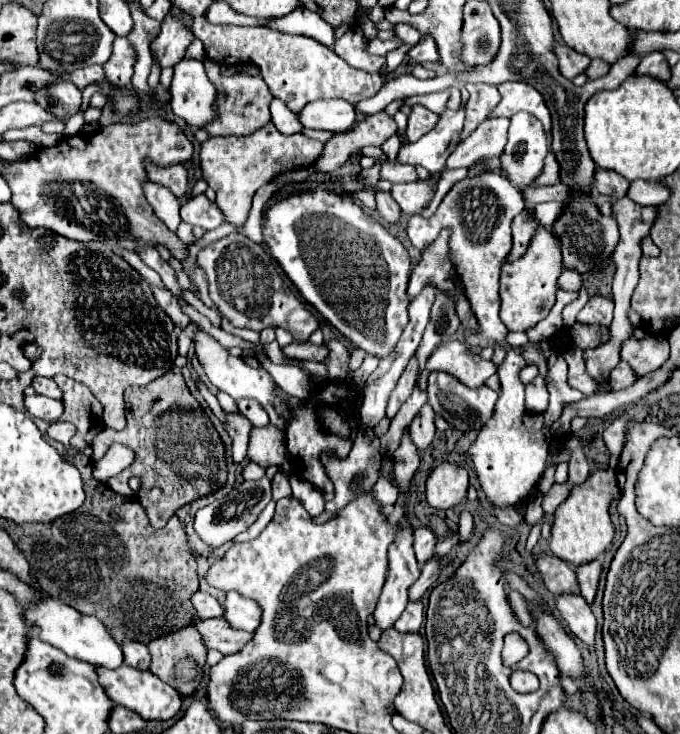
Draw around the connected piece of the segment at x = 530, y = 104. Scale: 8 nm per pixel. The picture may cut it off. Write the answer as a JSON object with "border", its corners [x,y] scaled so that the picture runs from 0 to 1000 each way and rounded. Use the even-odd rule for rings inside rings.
{"border":[[[743,112],[734,117],[734,125],[737,125],[737,139],[719,155],[719,161],[737,161],[737,158],[751,161],[757,153],[772,150],[799,169],[804,188],[810,188],[807,150],[801,144],[801,136],[796,136],[796,128],[784,117],[766,112]]]}

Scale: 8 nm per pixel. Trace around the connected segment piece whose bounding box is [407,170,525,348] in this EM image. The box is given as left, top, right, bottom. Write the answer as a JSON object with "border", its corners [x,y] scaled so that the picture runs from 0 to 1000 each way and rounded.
{"border":[[[713,232],[699,243],[675,245],[649,272],[640,292],[631,297],[607,294],[601,300],[601,327],[616,341],[625,343],[643,324],[649,313],[660,313],[660,354],[675,376],[678,401],[687,406],[696,428],[704,436],[704,452],[684,452],[690,471],[713,474],[725,471],[746,458],[743,441],[734,436],[734,371],[737,357],[751,341],[751,302],[760,292],[772,286],[769,264],[743,245],[740,237]]]}

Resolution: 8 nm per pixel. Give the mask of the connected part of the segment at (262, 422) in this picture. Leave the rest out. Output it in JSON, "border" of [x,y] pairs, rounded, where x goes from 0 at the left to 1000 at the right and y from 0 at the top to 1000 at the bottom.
{"border":[[[372,544],[347,545],[350,557],[354,563],[376,582],[384,582],[396,578],[396,568],[388,556]]]}

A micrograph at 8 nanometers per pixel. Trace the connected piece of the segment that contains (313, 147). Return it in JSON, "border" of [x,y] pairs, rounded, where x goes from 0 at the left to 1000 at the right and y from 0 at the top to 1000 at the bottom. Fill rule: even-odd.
{"border":[[[393,166],[387,174],[375,177],[366,185],[310,185],[296,193],[293,223],[299,245],[319,264],[319,278],[331,289],[331,302],[357,311],[363,292],[369,286],[369,270],[375,259],[401,245],[404,240],[440,229],[457,226],[475,210],[475,196],[451,188],[449,183],[413,183],[401,166]]]}

